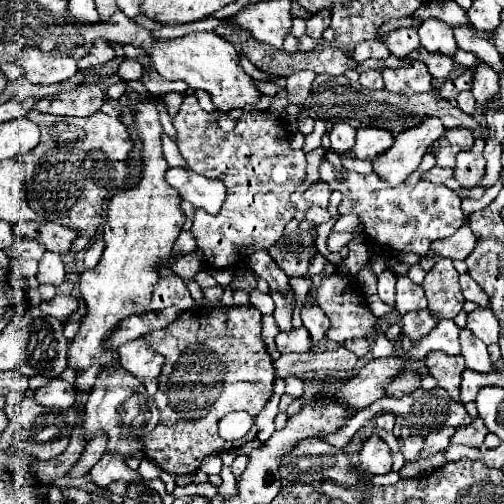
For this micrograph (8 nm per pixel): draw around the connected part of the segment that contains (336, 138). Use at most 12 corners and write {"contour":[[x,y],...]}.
{"contour":[[348,123],[334,125],[330,149],[344,153],[352,147],[354,131]]}

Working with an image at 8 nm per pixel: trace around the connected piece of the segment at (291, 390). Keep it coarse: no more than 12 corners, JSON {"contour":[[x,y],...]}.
{"contour":[[302,377],[286,379],[286,393],[292,397],[304,397]]}

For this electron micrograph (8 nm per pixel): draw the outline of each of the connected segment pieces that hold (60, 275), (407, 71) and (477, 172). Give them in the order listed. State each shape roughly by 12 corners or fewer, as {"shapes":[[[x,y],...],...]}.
{"shapes":[[[46,251],[40,259],[38,283],[64,283],[62,257]],[[422,61],[384,69],[384,85],[392,93],[432,90],[432,77]],[[484,139],[458,153],[454,179],[464,189],[484,177]]]}

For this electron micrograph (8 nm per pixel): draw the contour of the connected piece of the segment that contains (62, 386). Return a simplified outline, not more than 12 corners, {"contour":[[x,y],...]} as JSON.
{"contour":[[52,379],[36,389],[36,403],[46,407],[72,407],[74,385]]}

